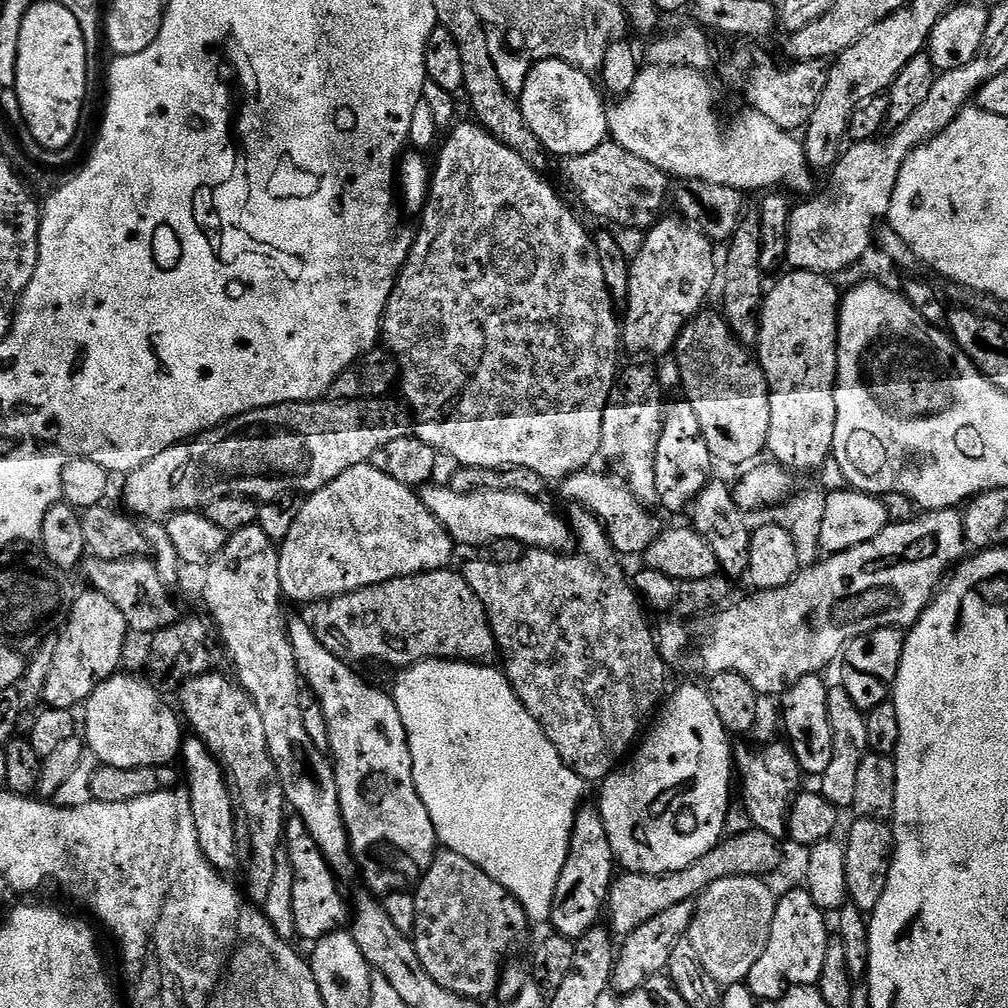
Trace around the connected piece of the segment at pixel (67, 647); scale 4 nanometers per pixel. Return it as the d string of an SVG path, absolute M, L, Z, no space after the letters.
M85 591L77 600L75 597L71 601L66 623L63 625L64 633L62 628L56 640L57 650L43 696L43 703L48 708L71 711L76 708L75 704L83 705L103 680L110 679L121 671L124 647L130 638L126 618L105 594Z

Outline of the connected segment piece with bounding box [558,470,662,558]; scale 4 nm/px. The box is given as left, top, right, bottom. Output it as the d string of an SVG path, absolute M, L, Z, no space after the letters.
M592 471L575 472L574 475L559 481L561 498L569 500L569 505L579 506L596 516L604 525L604 531L608 533L608 541L621 557L643 557L645 550L659 538L662 523L660 524L658 517L648 513L651 512L649 505L643 504L628 487L621 486L611 475L603 476L600 472Z

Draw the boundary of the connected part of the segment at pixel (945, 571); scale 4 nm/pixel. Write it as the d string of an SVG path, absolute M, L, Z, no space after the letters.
M956 508L928 510L920 514L917 520L904 520L901 524L889 522L879 534L874 538L870 538L870 542L862 542L858 546L847 548L845 552L831 553L827 558L821 559L819 563L812 567L805 567L803 570L800 570L788 585L784 585L780 589L753 591L751 593L753 596L748 596L745 600L738 601L736 608L732 608L733 606L725 607L721 611L725 612L713 622L712 633L701 642L700 649L689 654L688 664L696 672L705 672L704 676L708 678L723 672L733 672L746 678L747 682L750 682L750 685L761 697L779 697L792 684L798 682L799 679L806 678L807 675L823 673L823 668L827 664L834 663L833 665L835 665L841 659L844 647L850 642L854 642L854 638L858 638L862 634L870 634L874 630L882 630L883 628L908 630L911 629L912 625L919 624L920 615L928 609L928 605L931 604L933 596L936 595L941 587L942 581L953 571L954 566L959 565L965 559L965 556L964 517Z

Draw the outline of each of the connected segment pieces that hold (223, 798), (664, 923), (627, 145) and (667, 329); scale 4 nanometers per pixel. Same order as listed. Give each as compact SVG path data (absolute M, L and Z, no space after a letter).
M195 736L187 737L181 745L180 762L184 764L186 772L186 791L190 798L191 814L194 816L194 826L198 833L199 849L202 850L203 856L212 865L212 868L217 869L221 875L232 876L238 868L240 856L238 847L240 841L237 838L236 832L236 812L233 809L233 800L230 792L230 787L225 775L225 771L219 765L217 759L211 755L209 749L199 738Z
M696 900L678 902L678 906L670 906L670 910L662 910L662 914L650 918L650 922L638 926L638 930L623 937L618 948L616 968L612 972L611 987L617 988L620 991L619 995L625 997L641 988L650 978L661 975L667 969L674 946L687 937L688 927L695 913Z
M646 66L641 67L637 74L637 81L634 82L633 89L630 90L627 96L619 101L617 108L609 107L608 113L608 136L616 142L618 146L622 146L630 154L637 155L638 158L645 159L646 162L652 163L669 177L675 178L677 181L683 182L685 180L701 180L702 182L710 182L718 186L730 186L736 188L739 192L751 194L751 192L763 193L765 190L787 190L789 193L797 194L796 192L813 191L812 176L814 176L813 169L808 166L808 158L804 153L804 145L793 133L784 132L778 126L774 126L774 122L770 122L770 118L766 118L766 114L758 114L751 110L744 110L737 120L732 120L728 124L728 129L720 128L720 112L716 109L716 88L707 79L709 78L705 73L696 72L693 68L673 68L671 66Z
M673 214L672 217L666 218L664 220L659 219L648 231L648 235L640 250L637 252L636 256L633 255L631 259L630 272L629 272L629 294L627 296L627 302L622 312L622 323L621 323L621 345L623 349L628 353L628 351L634 354L652 354L654 356L662 356L666 353L668 355L673 351L676 341L679 338L683 328L689 321L695 318L701 313L701 310L705 307L704 302L707 300L713 286L714 282L718 280L718 260L716 264L716 258L714 256L715 245L713 241L709 240L699 229L691 226L689 221L684 220L683 217Z

